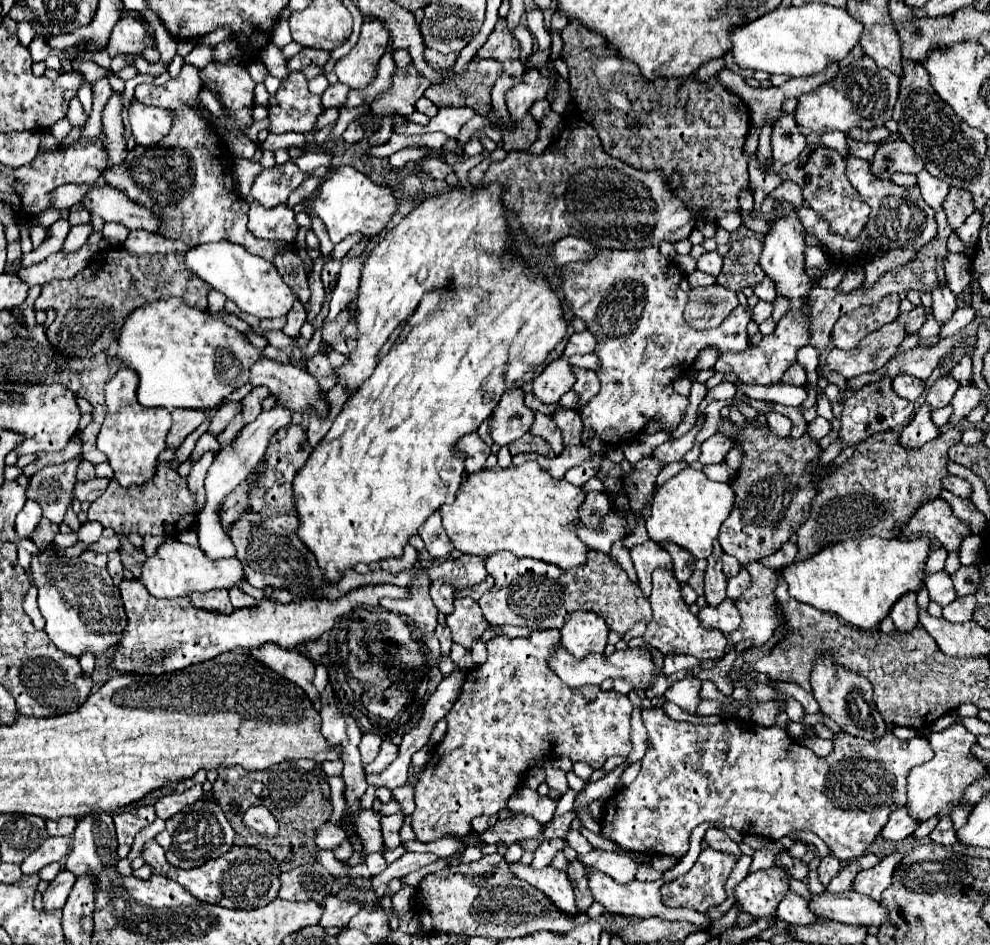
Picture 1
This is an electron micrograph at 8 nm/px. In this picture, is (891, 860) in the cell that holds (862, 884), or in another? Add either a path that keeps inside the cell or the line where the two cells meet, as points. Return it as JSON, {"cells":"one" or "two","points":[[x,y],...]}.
{"cells":"one","points":[[880,878]]}

